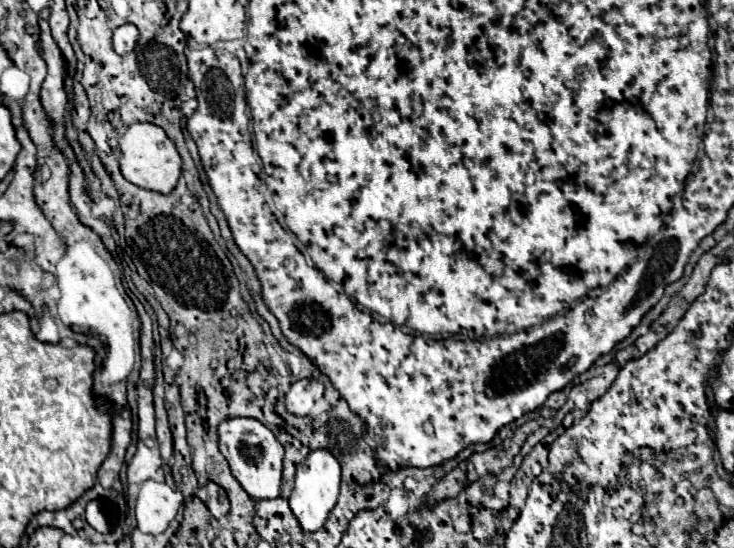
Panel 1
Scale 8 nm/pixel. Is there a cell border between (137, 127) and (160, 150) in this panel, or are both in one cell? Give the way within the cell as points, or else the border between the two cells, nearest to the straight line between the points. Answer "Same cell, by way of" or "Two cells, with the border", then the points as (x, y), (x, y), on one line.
Same cell, by way of (160, 155)

